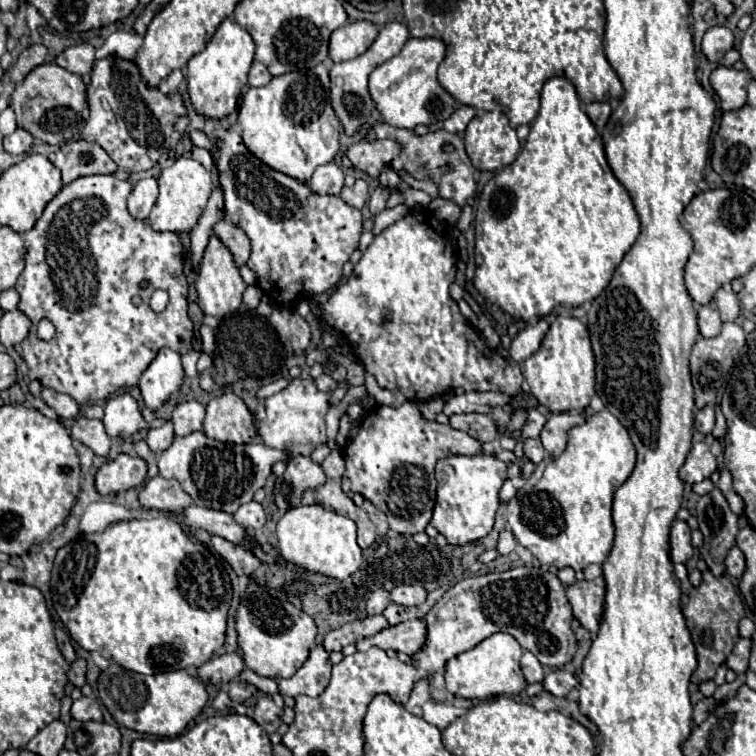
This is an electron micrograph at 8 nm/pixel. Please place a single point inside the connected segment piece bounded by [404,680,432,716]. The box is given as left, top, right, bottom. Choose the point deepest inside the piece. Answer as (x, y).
(420, 695)

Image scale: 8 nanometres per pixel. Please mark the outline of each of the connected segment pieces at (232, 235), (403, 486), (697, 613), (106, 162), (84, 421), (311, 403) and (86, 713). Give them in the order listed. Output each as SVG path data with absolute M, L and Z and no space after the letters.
M222 218L214 226L214 234L228 246L228 250L234 256L234 262L238 266L244 266L248 256L250 256L250 238L246 236L246 232Z
M414 402L400 408L380 406L358 422L358 432L344 448L350 490L362 494L388 516L390 530L412 536L424 532L436 504L436 462L448 456L474 456L482 446L468 432L426 420Z
M710 570L702 574L702 584L692 590L690 600L686 606L682 606L682 614L686 618L686 626L690 630L692 642L696 646L696 656L698 656L698 668L692 674L692 682L700 684L704 680L712 680L716 674L716 668L726 660L728 656L728 638L734 638L734 644L738 640L738 620L744 616L744 606L742 600L732 586L732 582L724 578L714 578Z
M86 140L66 142L54 154L54 166L62 172L64 186L82 176L114 174L118 168L102 146Z
M78 418L74 426L70 428L72 438L80 440L84 446L92 448L94 454L98 456L108 456L112 448L112 438L106 434L102 420L88 420L88 418Z
M294 378L278 394L264 398L258 408L258 434L270 448L290 448L292 456L310 456L314 446L326 442L324 416L328 412L328 392L320 392L312 378Z
M82 696L72 704L72 718L74 720L102 720L102 708L96 698Z

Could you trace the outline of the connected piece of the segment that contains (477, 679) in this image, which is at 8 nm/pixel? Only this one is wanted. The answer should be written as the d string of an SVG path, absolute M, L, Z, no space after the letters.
M492 634L474 650L458 654L446 664L446 688L462 698L488 698L496 694L522 694L526 680L520 670L522 648L510 634Z

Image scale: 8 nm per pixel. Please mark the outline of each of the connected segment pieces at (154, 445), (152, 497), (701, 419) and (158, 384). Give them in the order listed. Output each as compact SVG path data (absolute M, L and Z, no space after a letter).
M166 422L166 424L160 426L160 428L150 428L150 432L148 432L148 436L146 436L146 442L148 442L150 450L156 452L156 454L164 452L164 450L172 444L172 440L174 440L172 422Z
M150 478L142 492L140 492L140 504L146 510L162 510L172 514L182 514L188 506L192 506L192 498L182 490L180 482L166 480L166 478Z
M706 406L702 410L696 412L696 418L694 418L694 426L698 432L702 434L710 434L712 428L714 428L714 408L712 406Z
M160 350L156 360L144 370L140 378L140 392L146 408L158 410L164 402L182 388L184 368L180 356L174 350Z

